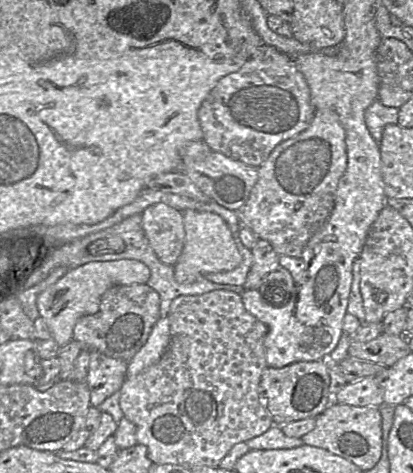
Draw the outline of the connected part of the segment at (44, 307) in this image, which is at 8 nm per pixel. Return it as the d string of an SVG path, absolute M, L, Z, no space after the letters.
M135 259L86 263L69 269L56 283L39 294L37 308L61 348L73 339L74 326L81 317L98 312L101 297L109 288L115 285L145 284L149 278L149 268Z

